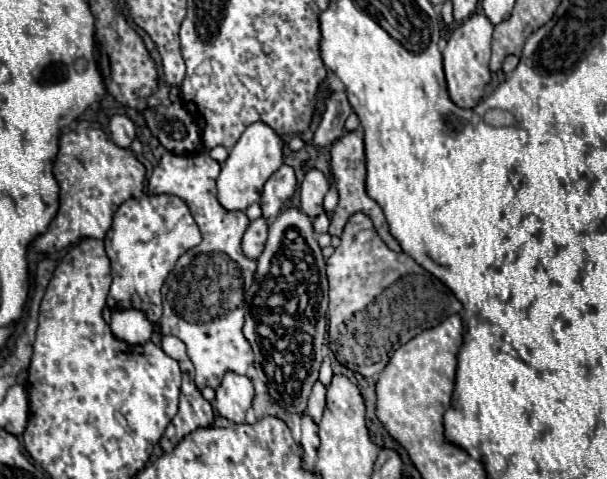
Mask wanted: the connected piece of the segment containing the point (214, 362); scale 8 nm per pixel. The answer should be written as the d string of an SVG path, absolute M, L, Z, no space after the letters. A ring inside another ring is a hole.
M165 152L149 178L151 194L175 194L185 200L203 234L203 242L177 260L163 284L163 318L159 322L163 334L173 334L185 342L187 354L195 364L195 384L199 390L205 386L219 388L227 370L245 374L253 364L251 346L243 336L245 308L241 298L245 276L255 272L255 262L241 252L241 238L249 220L245 212L229 212L217 202L215 178L219 170L219 162L207 156L207 152L195 156Z

